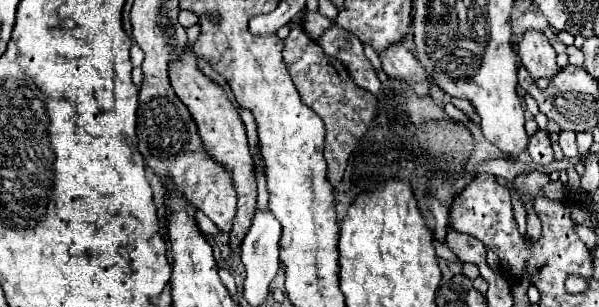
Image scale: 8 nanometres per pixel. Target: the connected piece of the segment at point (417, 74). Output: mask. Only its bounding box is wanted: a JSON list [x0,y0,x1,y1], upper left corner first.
[381,42,431,96]

